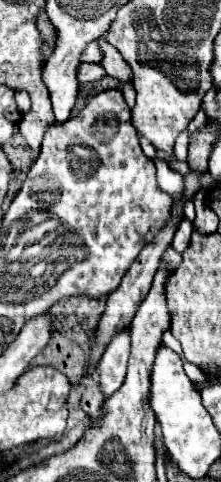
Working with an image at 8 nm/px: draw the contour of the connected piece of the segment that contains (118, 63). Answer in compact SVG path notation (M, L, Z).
M100 38L98 44L100 44L102 52L104 52L102 66L104 66L104 70L108 72L108 76L120 80L122 84L132 82L132 70L130 70L130 66L128 66L128 64L124 62L124 58L114 50L114 46L110 46L110 44L106 42L106 38Z

